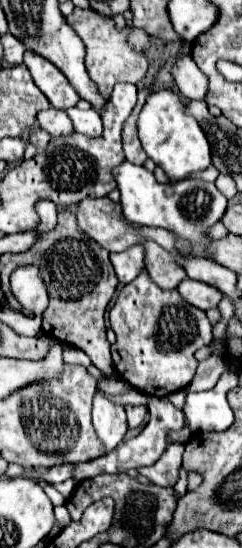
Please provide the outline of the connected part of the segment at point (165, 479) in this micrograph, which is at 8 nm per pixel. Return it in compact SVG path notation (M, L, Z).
M169 444L163 456L147 468L139 468L139 474L147 476L153 484L173 488L179 480L181 470L181 456L183 456L183 444Z

